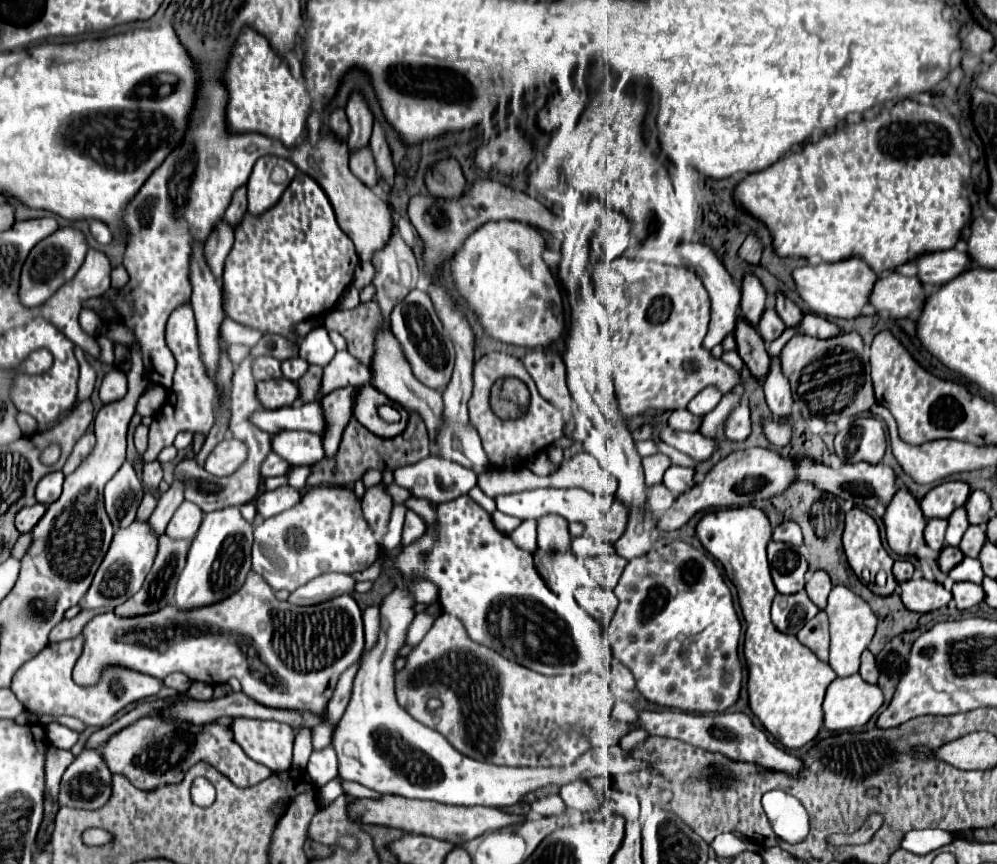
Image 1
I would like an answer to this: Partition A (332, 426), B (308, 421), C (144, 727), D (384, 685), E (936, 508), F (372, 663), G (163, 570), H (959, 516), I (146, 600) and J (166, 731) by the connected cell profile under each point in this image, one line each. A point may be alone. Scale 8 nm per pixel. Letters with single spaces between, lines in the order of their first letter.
A
B
C J
D F
E
G I
H

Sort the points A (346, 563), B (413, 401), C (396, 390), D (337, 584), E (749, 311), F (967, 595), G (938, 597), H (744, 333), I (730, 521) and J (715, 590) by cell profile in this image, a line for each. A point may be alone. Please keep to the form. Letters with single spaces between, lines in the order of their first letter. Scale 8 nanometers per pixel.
A
B C
D
E
F
G
H
I
J

